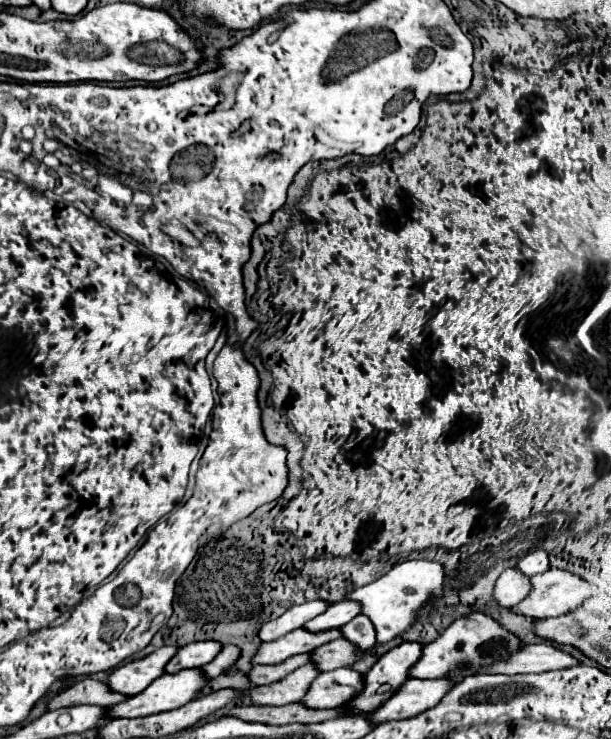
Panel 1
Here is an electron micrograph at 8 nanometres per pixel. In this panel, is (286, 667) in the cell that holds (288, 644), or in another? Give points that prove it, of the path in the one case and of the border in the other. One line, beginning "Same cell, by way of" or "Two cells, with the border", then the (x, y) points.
Two cells, with the border (252, 665), (276, 665), (282, 663), (283, 661), (286, 661), (287, 659), (290, 659), (291, 657), (303, 653), (310, 653)

